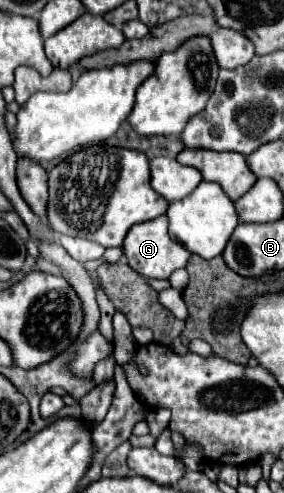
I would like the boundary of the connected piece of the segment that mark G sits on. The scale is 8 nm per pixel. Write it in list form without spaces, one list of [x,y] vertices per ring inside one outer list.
[[[158,216],[158,220],[134,224],[134,228],[130,228],[130,232],[126,234],[122,250],[124,250],[124,256],[128,260],[128,266],[134,268],[144,278],[152,278],[152,280],[154,278],[168,280],[170,274],[178,268],[184,268],[188,258],[190,258],[190,252],[186,252],[186,248],[182,248],[182,244],[178,244],[176,240],[172,240],[168,236],[166,216]]]

